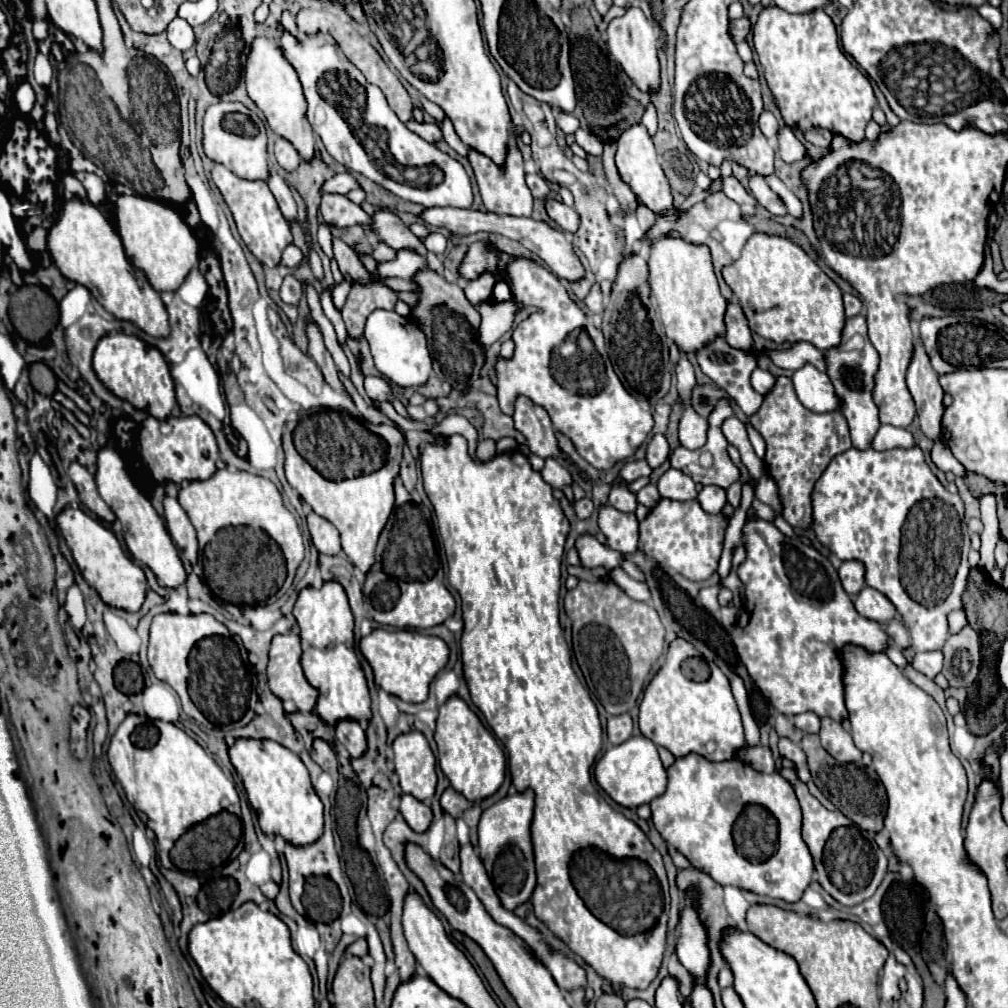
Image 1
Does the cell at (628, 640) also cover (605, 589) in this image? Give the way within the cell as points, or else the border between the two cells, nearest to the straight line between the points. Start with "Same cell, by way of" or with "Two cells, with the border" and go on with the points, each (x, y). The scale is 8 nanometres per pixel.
Same cell, by way of (612, 617)

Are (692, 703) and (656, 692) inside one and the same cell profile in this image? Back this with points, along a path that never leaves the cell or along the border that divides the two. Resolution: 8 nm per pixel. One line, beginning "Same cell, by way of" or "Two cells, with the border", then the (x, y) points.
Same cell, by way of (673, 702)

